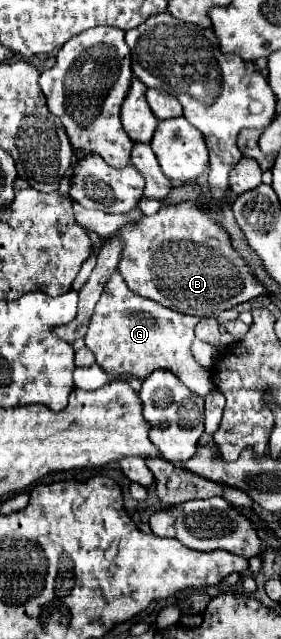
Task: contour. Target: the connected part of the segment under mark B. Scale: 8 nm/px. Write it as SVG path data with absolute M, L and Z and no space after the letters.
M190 201L176 207L162 205L154 217L128 223L114 235L118 233L124 239L118 271L134 293L196 317L210 317L214 307L224 311L246 303L244 299L232 301L232 285L240 289L254 283L244 259L232 249L226 231Z

